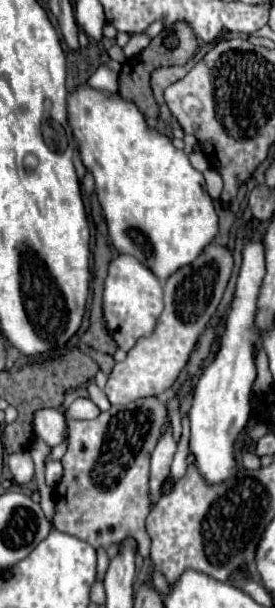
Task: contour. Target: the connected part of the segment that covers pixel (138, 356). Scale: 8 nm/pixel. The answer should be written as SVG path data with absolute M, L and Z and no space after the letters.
M210 242L192 264L182 266L166 280L164 312L160 314L154 332L148 338L140 338L136 346L128 352L126 360L116 362L108 376L104 392L108 394L108 400L112 404L126 404L146 396L160 396L174 384L174 380L186 366L198 336L204 332L208 320L216 312L228 286L232 268L232 252L226 246Z

